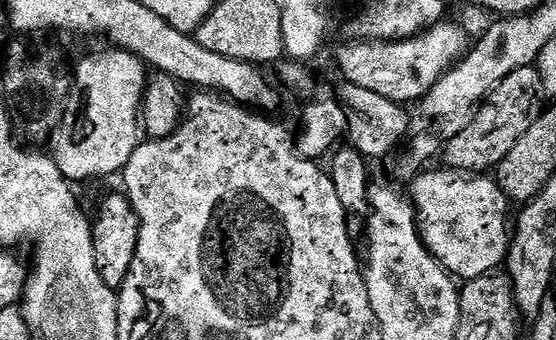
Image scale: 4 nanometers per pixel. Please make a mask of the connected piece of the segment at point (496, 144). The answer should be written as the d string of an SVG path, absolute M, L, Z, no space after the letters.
M537 67L512 70L512 74L508 74L508 78L497 84L493 92L483 100L472 123L445 145L445 163L456 172L486 174L497 169L508 150L512 150L512 146L516 146L520 137L530 129L537 100L540 100Z

